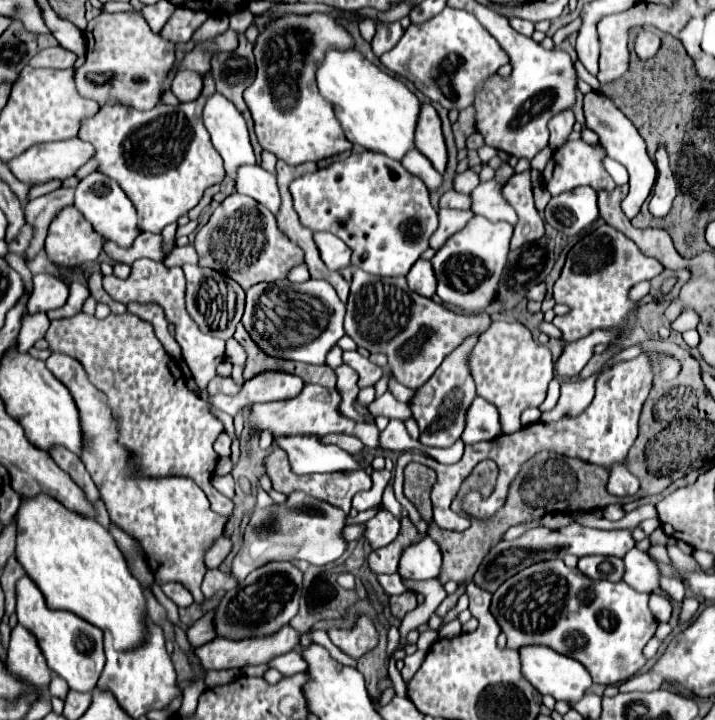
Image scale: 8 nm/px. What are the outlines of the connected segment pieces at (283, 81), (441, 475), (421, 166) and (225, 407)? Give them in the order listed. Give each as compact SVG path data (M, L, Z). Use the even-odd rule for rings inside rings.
M321 12L309 16L281 16L259 34L255 44L257 78L245 90L245 102L251 110L255 134L263 150L269 150L279 160L297 166L303 162L319 162L353 148L353 144L343 136L333 108L315 88L315 68L319 68L325 52L331 48L343 50L351 46L353 40L349 32Z
M637 356L633 360L624 360L615 364L613 368L609 368L607 372L603 372L597 380L597 390L595 390L595 398L593 402L575 418L563 418L561 422L537 422L531 426L521 428L515 434L501 434L491 442L477 442L471 446L465 446L465 454L457 464L451 464L455 468L447 468L445 464L439 464L437 460L433 460L431 456L425 456L421 452L405 452L399 456L397 460L397 468L395 468L395 478L393 478L393 488L395 488L395 498L401 504L402 508L408 512L408 516L419 533L425 533L425 521L421 518L417 508L404 495L404 469L409 462L419 462L425 466L431 466L437 474L437 482L433 484L431 490L431 502L433 502L433 518L441 528L449 528L451 531L464 531L469 528L471 522L469 517L463 517L460 513L451 509L451 502L457 496L461 482L469 476L469 472L485 458L493 460L499 468L499 476L497 476L497 484L493 488L491 495L483 499L479 492L471 492L467 494L465 502L463 502L463 510L469 516L477 516L480 520L491 518L505 504L505 496L507 496L507 488L511 484L511 480L517 476L521 464L525 460L529 460L531 456L535 456L541 450L549 450L549 452L559 452L563 456L571 456L571 458L581 458L585 462L591 464L601 464L601 466L609 466L611 468L611 476L609 476L609 494L613 496L633 496L639 490L639 480L627 472L625 468L625 456L631 448L631 444L637 438L637 420L641 414L641 406L651 390L651 364L647 356Z
M409 150L403 158L401 158L401 164L407 172L411 172L413 176L421 178L429 190L435 190L439 188L441 184L441 174L433 168L433 164L419 152L419 150Z
M263 372L249 382L243 384L237 397L226 395L210 395L210 403L219 410L235 416L247 404L255 402L273 402L273 400L287 400L299 394L303 390L303 382L297 376L285 374L285 372Z

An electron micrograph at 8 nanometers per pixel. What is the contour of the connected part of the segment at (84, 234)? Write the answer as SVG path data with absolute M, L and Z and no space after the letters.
M75 206L63 208L51 220L49 234L45 238L45 252L55 266L75 268L95 262L101 254L101 248L103 236L91 228Z

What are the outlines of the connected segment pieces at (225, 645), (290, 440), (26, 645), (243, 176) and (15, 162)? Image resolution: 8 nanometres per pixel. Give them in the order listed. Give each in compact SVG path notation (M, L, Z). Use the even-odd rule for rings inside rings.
M283 626L275 636L251 638L251 640L223 640L215 638L209 644L203 644L195 650L201 666L205 670L225 670L225 668L243 668L255 664L267 664L273 656L295 650L299 644L299 634L291 626Z
M301 434L301 436L279 436L275 438L277 446L287 452L289 464L297 474L313 472L345 472L363 468L361 462L341 450L335 444L323 444L319 436Z
M17 624L11 632L11 644L7 650L7 672L21 676L27 684L33 684L41 690L49 688L51 682L51 670L47 668L43 654L39 646L35 644L35 638L29 636L29 632Z
M245 164L237 168L237 178L235 178L235 190L239 194L251 196L265 208L269 208L273 214L277 214L277 208L281 204L279 190L277 190L277 178L275 174L269 174L263 170L259 164Z
M71 138L71 140L61 140L61 142L51 142L51 144L35 144L27 152L23 152L21 156L13 158L9 162L9 168L21 182L35 186L35 184L49 182L53 178L65 180L65 178L73 176L87 160L93 158L93 154L95 154L95 148L89 142L79 140L79 138Z

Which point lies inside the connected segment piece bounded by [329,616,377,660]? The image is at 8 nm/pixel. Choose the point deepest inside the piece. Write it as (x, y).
(363, 637)

